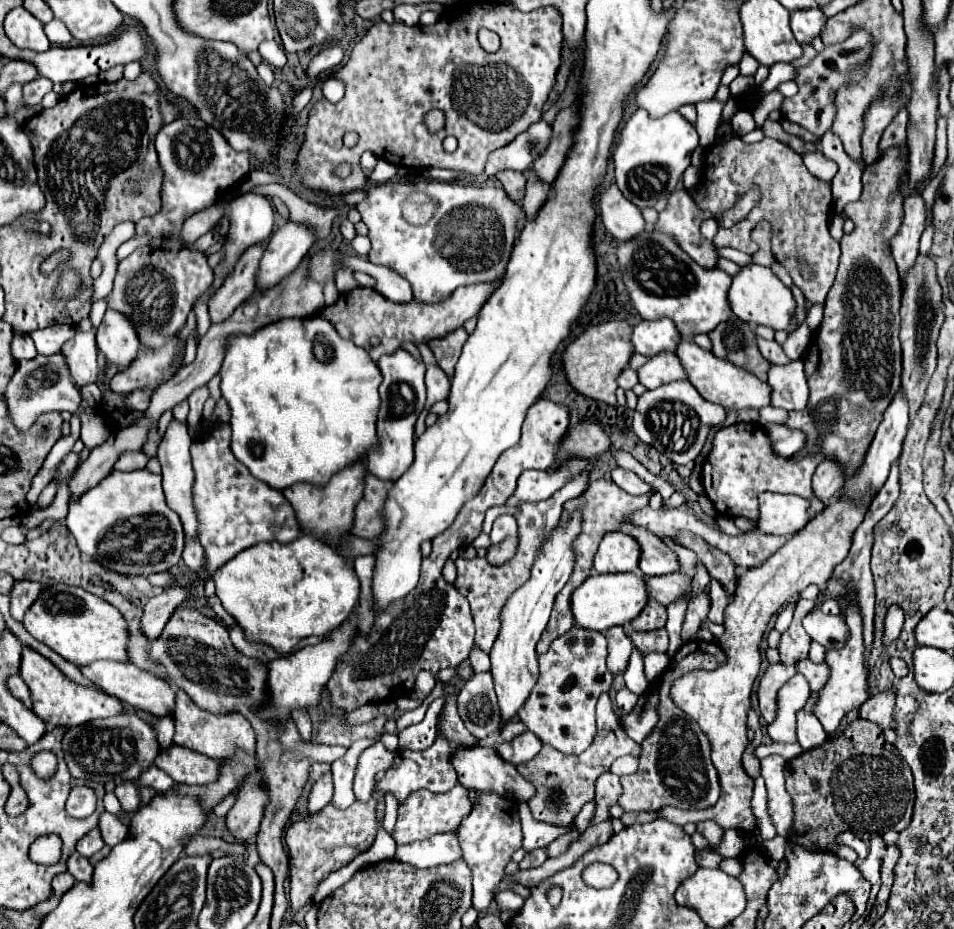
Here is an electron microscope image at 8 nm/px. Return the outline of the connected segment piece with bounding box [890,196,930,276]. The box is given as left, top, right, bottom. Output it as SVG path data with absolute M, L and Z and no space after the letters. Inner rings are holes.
M908 196L904 200L904 218L898 228L898 234L890 242L892 256L894 256L896 266L902 272L902 276L916 262L920 234L924 232L928 218L930 218L930 210L922 196Z

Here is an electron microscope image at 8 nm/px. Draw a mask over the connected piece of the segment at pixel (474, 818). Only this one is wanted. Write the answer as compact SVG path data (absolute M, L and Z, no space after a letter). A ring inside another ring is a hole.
M478 792L478 804L462 820L458 838L462 848L462 860L468 864L474 876L474 906L478 910L486 910L494 900L494 888L502 880L506 864L512 860L512 854L522 848L518 806L506 798L498 798L496 794Z

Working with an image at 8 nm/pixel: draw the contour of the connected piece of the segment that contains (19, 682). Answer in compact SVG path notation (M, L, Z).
M10 676L8 678L8 688L14 694L14 698L18 698L28 710L32 710L32 700L30 700L30 690L24 684L24 680L20 676Z

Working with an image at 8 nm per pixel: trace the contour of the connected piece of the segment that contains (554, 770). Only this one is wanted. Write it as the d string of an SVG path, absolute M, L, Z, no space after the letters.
M600 694L600 696L602 698L598 698L598 704L596 704L598 732L588 750L584 750L578 756L564 756L564 754L558 754L552 746L544 744L534 760L516 768L536 788L536 796L528 802L528 806L530 806L532 816L540 822L548 822L548 824L556 824L556 826L572 824L574 818L578 816L578 812L582 810L582 806L586 802L594 800L596 778L600 774L608 772L616 758L620 758L624 754L640 756L640 744L636 744L632 738L628 738L628 734L622 730L620 720L614 714L610 696L608 694Z

